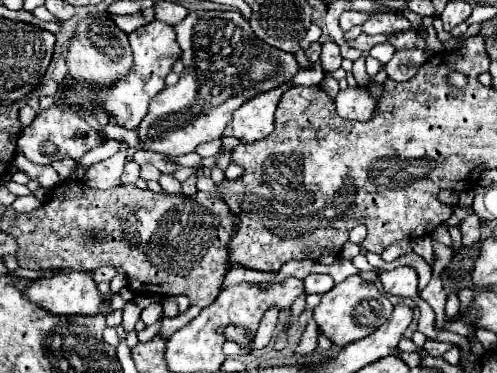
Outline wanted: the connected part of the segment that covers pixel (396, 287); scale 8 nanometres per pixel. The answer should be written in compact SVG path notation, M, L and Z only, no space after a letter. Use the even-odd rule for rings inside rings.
M396 267L392 271L382 271L380 281L384 291L390 295L408 297L414 303L420 299L418 295L418 273L414 267Z

